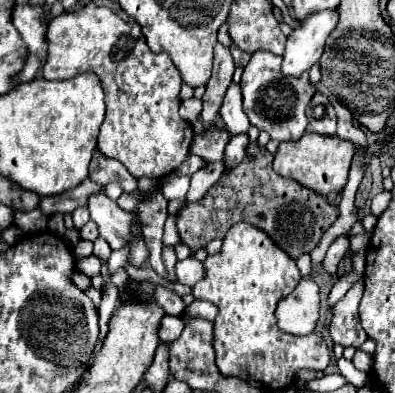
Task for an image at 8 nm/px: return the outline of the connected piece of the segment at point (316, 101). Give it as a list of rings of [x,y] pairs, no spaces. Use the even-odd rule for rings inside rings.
[[[320,92],[314,94],[306,114],[308,114],[308,132],[336,134],[336,112],[324,94]]]

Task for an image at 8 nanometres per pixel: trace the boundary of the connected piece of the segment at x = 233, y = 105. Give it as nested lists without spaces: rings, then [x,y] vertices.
[[[232,82],[228,86],[228,92],[226,92],[222,108],[220,108],[220,118],[232,136],[240,134],[240,132],[248,132],[250,122],[242,110],[242,88],[240,88],[240,84]]]

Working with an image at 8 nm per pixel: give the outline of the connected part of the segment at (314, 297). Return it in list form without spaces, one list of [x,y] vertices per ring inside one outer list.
[[[302,278],[300,284],[278,302],[278,328],[288,334],[310,334],[318,322],[318,286],[312,278]]]

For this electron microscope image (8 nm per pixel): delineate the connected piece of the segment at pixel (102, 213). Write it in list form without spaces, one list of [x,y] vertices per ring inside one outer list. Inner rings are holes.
[[[104,190],[92,194],[88,200],[88,210],[90,210],[90,220],[98,224],[100,236],[110,244],[112,250],[118,250],[128,242],[132,236],[132,230],[128,230],[128,222],[132,222],[132,216],[122,210],[114,200],[110,200]]]

